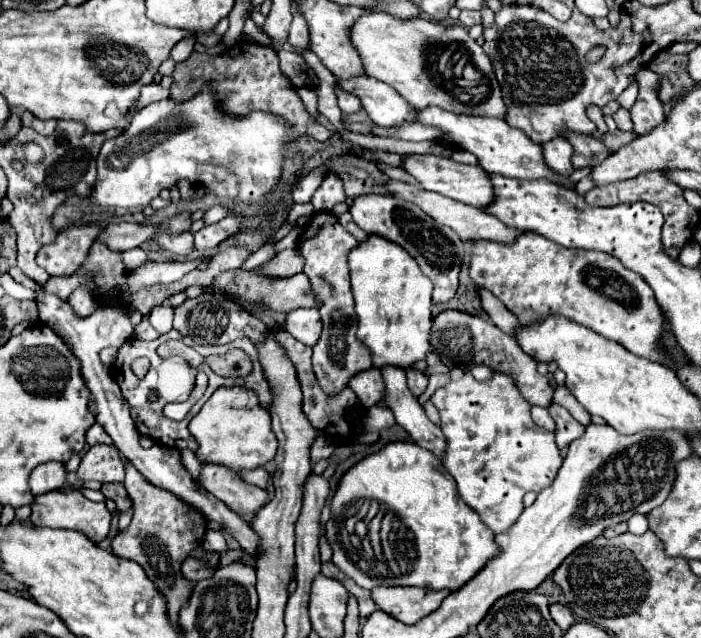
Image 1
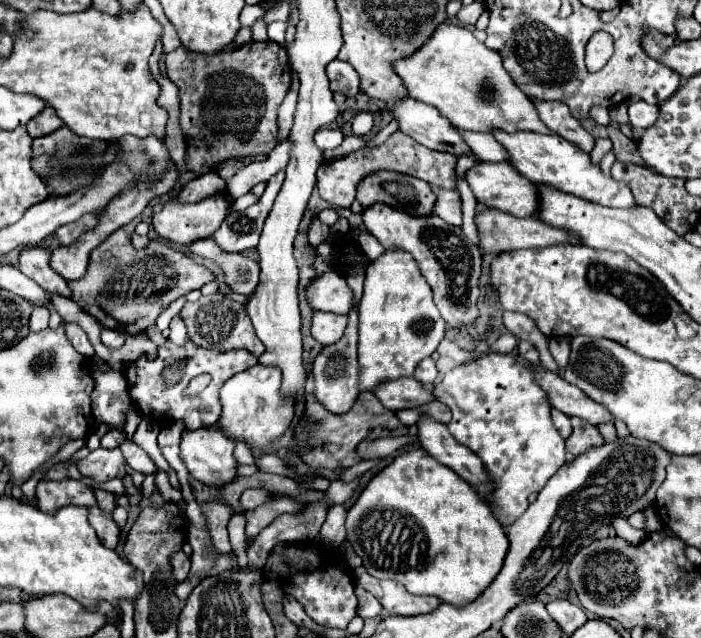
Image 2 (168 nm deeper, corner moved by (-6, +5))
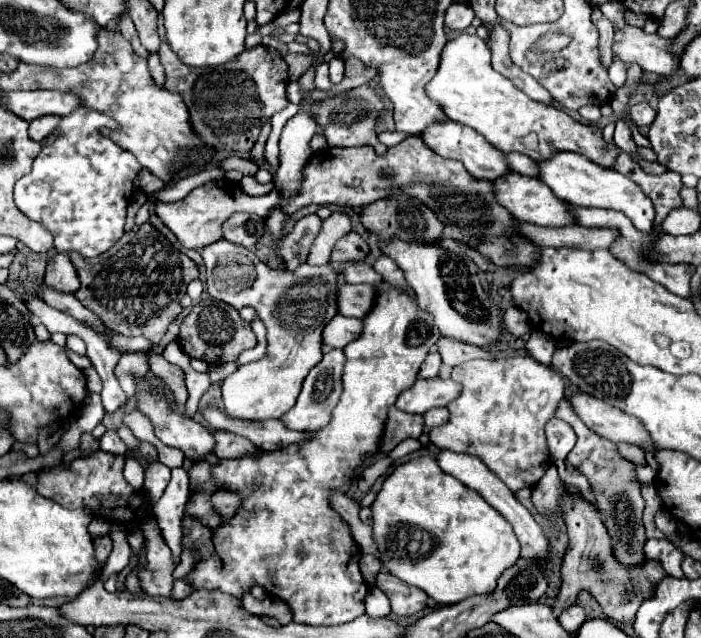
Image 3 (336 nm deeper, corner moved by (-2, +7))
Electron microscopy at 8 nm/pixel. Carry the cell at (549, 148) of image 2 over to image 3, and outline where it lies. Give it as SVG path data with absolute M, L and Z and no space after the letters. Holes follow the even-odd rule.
M554 151L550 159L536 161L536 167L538 167L538 179L546 183L558 199L574 203L574 205L582 205L582 207L622 211L640 231L654 231L652 201L642 193L642 189L636 187L634 181L626 179L622 173L596 165L584 155L570 153L570 151Z

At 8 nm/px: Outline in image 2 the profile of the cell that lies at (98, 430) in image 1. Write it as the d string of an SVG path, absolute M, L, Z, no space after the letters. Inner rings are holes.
M110 429L104 437L102 437L102 447L106 447L106 449L116 449L116 447L120 447L122 445L122 441L126 439L126 435L124 435L124 431L120 431L120 429Z

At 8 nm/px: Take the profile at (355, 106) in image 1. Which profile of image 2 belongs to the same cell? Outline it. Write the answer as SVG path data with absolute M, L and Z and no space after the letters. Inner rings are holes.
M334 59L328 65L328 79L332 91L342 91L348 97L354 97L360 91L360 77L358 73L344 61Z

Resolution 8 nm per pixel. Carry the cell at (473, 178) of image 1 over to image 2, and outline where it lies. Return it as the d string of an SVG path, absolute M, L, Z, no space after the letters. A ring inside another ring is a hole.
M478 163L468 171L466 179L468 179L478 203L482 203L486 207L500 209L500 211L506 211L516 217L528 217L528 215L532 217L534 213L538 213L536 185L532 181L526 181L524 177L520 177L520 173L510 163Z

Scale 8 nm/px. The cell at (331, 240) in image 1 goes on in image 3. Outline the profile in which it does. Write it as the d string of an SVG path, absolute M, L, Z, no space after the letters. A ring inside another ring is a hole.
M330 349L328 353L324 353L322 361L318 365L314 365L310 369L308 377L304 379L296 405L286 415L282 415L282 423L288 425L290 429L296 429L296 431L318 431L318 429L322 429L332 419L332 411L338 405L340 395L342 395L344 363L346 363L346 355L342 349Z

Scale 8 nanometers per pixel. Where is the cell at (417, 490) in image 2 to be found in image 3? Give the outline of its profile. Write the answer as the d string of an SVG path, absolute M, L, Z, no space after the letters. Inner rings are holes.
M416 457L398 465L392 475L384 479L370 509L372 539L378 547L382 567L400 581L426 591L438 605L452 605L468 597L494 591L498 575L502 575L506 567L512 567L514 559L520 557L520 543L502 515L476 491L464 487L458 479L444 473L432 457ZM414 545L418 547L416 553L410 549Z

